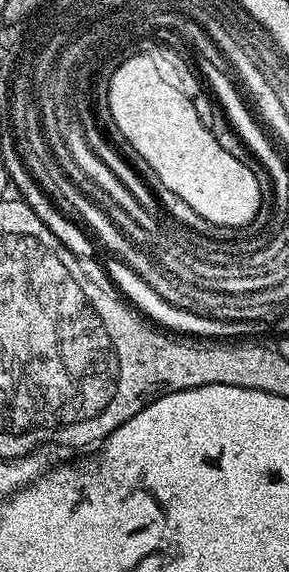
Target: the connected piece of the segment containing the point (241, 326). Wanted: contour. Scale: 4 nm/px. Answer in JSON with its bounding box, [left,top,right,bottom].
[106,258,264,341]

